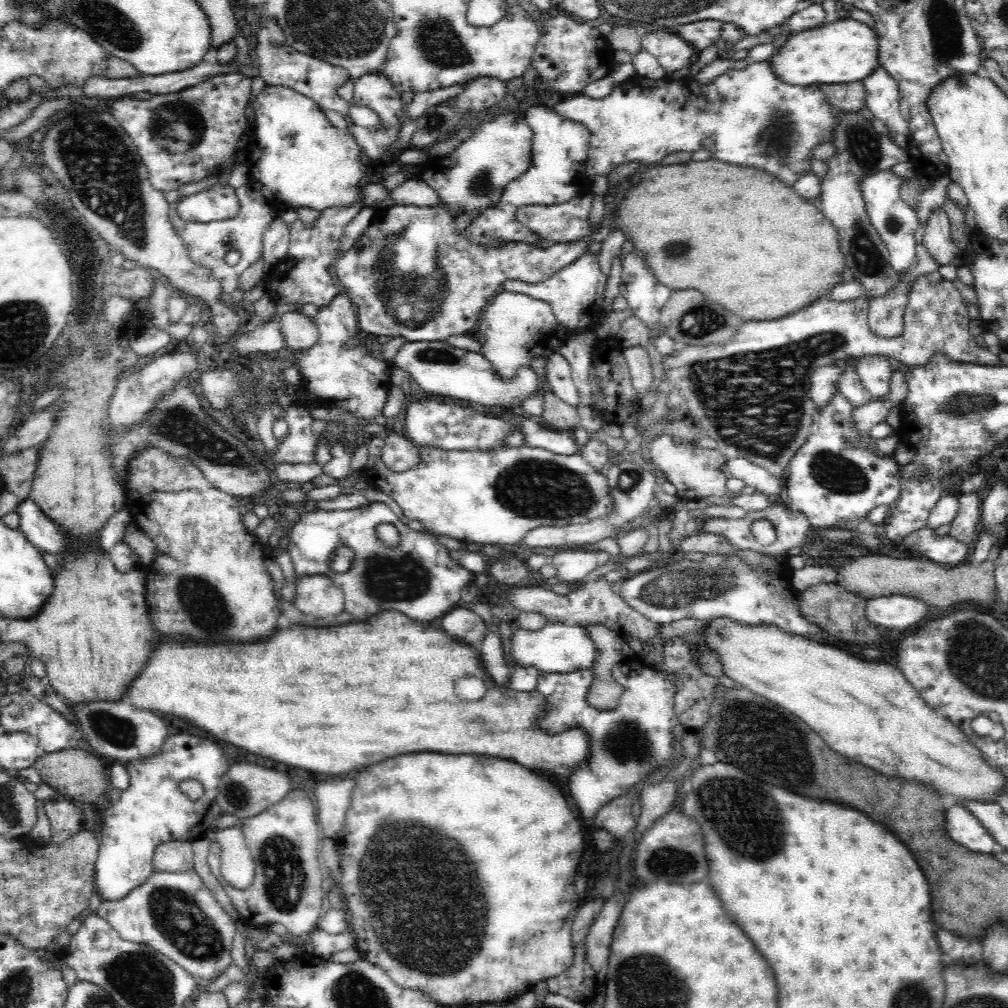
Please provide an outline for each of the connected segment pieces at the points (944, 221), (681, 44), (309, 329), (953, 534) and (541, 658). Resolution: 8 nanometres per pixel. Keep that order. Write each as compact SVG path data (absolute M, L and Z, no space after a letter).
M938 207L928 214L923 243L932 254L933 262L938 265L962 266L964 251L961 251L950 239L950 218L944 208Z
M667 29L653 31L642 38L643 50L649 52L670 77L674 72L689 67L696 53L681 37L668 34Z
M283 309L278 314L280 321L282 321L284 335L286 335L287 351L293 352L312 348L318 342L320 331L305 313L298 314L291 309Z
M980 492L957 494L958 514L950 523L947 535L964 545L972 547L980 531L982 498Z
M549 623L538 630L530 630L512 625L511 654L522 668L535 668L540 673L572 672L591 668L596 649L580 625Z

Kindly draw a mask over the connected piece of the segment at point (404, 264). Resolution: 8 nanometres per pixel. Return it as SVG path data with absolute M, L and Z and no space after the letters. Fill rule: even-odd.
M591 191L585 192L584 196L576 196L572 198L570 202L566 204L552 204L550 206L532 206L532 207L523 207L517 211L517 219L525 224L528 229L534 231L538 234L538 237L542 239L542 242L545 242L545 248L534 248L533 246L528 246L527 244L522 243L506 243L500 248L484 248L483 246L474 246L470 244L463 234L455 234L455 220L450 218L450 215L439 206L429 207L429 206L418 206L414 203L408 204L397 204L392 205L388 208L378 209L375 212L371 223L363 235L358 238L354 246L342 253L342 256L336 260L334 268L336 270L336 276L338 277L340 283L340 289L344 294L351 298L352 304L355 309L357 316L357 326L360 331L366 335L376 334L376 336L402 336L406 338L408 342L420 342L420 341L447 341L448 338L452 336L464 336L471 335L471 333L476 329L476 326L479 324L483 312L486 309L486 306L490 304L492 298L501 291L502 285L510 280L514 280L516 283L526 283L526 284L537 284L545 282L553 274L556 274L558 270L564 268L566 265L569 265L576 257L579 257L582 253L588 252L585 249L586 244L590 242L575 243L582 236L591 234L592 231L596 230L598 226L595 224L591 228L588 225L588 213L590 212L591 202L593 193Z

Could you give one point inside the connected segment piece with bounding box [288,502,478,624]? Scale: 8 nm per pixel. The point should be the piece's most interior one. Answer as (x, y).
(417, 577)

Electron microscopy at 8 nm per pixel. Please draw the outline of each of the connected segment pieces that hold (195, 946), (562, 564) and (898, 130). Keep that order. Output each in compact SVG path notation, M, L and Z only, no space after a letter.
M155 870L144 884L133 888L128 895L116 900L102 899L98 908L92 913L107 920L122 940L146 944L156 952L161 952L200 983L206 984L216 980L228 970L228 967L234 966L231 952L237 931L235 921L222 910L194 870L190 872Z
M562 551L554 554L554 556L532 554L525 559L527 566L532 568L532 571L542 568L544 564L553 564L558 576L562 580L566 580L567 584L572 587L573 583L576 584L576 582L581 581L596 566L605 564L612 557L604 551L598 551L597 554Z
M880 65L863 80L866 89L866 106L876 118L889 128L897 146L907 149L911 141L911 133L907 122L899 111L899 88L894 78Z

